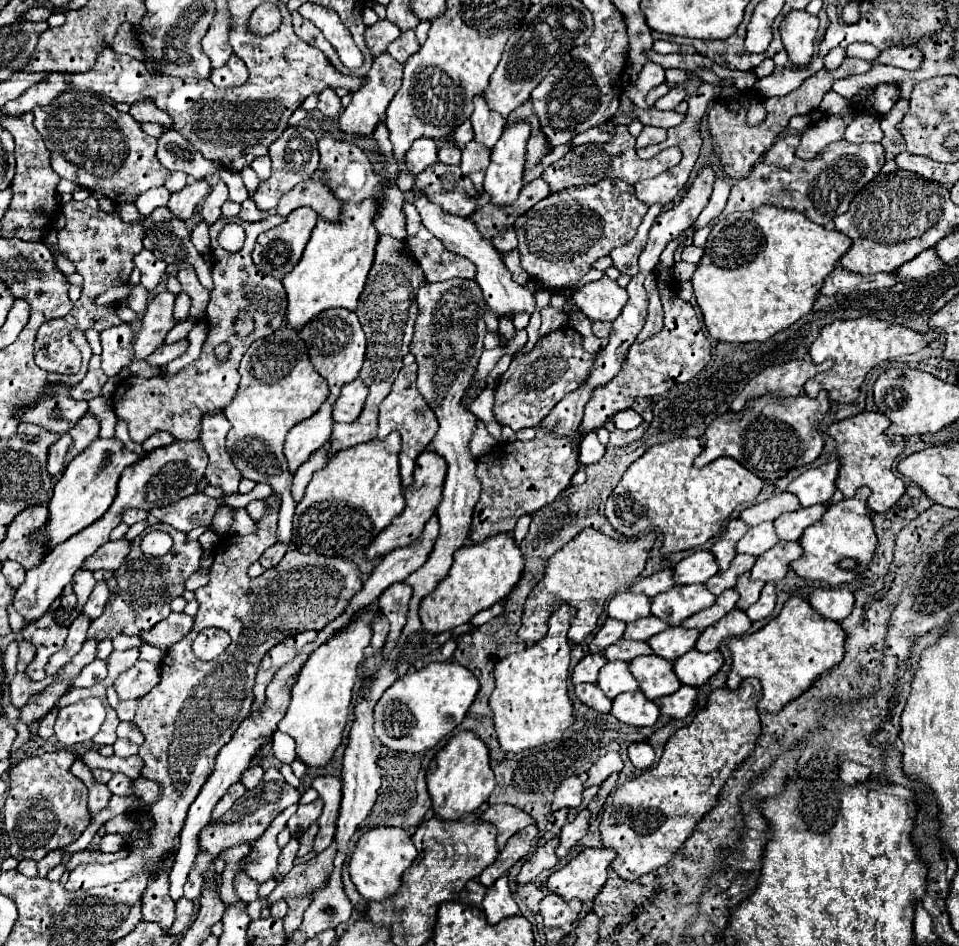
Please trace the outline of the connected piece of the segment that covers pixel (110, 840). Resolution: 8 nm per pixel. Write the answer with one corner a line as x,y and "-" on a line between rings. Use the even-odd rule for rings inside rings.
106,834
100,842
100,850
102,852
116,852
118,848
124,846
124,840
118,834

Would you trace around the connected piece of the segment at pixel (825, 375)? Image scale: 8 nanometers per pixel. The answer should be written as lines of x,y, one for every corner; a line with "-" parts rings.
862,316
856,320
832,322
830,326
822,328
820,336
810,346
810,356
812,356
814,364
820,364
820,362
832,358
834,366
830,370
820,372
814,378
810,378
810,382
806,382
806,386
804,386
804,392
810,398
816,398
820,390
826,390
830,400
834,400
838,404
854,402
858,398
858,392
860,392
860,386
862,386
866,374
874,366
878,366
886,360
894,360
896,356
914,354
914,352
926,348
934,338
936,338
934,332
918,334
904,326
898,326
898,324
892,324
886,320
874,320
870,316

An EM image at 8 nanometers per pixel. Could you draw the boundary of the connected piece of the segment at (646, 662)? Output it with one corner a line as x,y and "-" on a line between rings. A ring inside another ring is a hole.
638,656
630,662
630,672
640,682
640,690
648,700
668,696
676,692
682,684
674,674
674,664
658,656

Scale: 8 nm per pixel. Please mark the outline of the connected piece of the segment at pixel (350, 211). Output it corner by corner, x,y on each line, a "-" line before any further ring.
364,200
360,204
344,204
342,218
336,224
318,220
298,266
282,280
288,294
286,318
290,328
302,330
302,326
328,308
356,310
378,240
378,232
370,224
374,214
374,202

